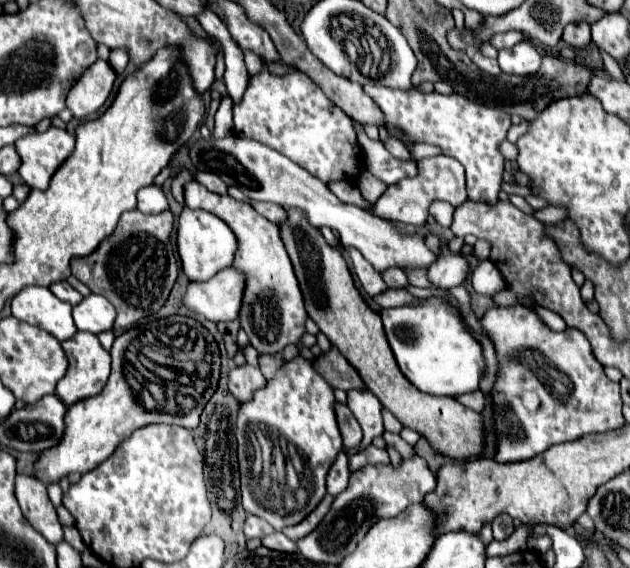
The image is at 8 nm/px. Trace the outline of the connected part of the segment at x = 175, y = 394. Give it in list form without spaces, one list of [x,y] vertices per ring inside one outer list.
[[[168,316],[162,320],[152,320],[146,324],[136,324],[124,334],[120,334],[112,344],[112,374],[104,390],[92,398],[84,398],[68,408],[66,414],[66,434],[58,446],[40,454],[36,462],[36,478],[44,484],[58,482],[70,472],[90,472],[102,460],[112,456],[122,440],[126,440],[134,430],[148,424],[176,424],[188,430],[198,428],[200,414],[220,380],[220,350],[214,336],[194,318],[188,316]]]

